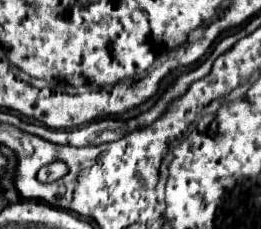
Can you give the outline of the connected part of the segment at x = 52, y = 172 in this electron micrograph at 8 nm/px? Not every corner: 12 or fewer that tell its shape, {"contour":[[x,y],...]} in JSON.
{"contour":[[52,161],[38,171],[37,179],[52,183],[68,173],[68,165]]}

